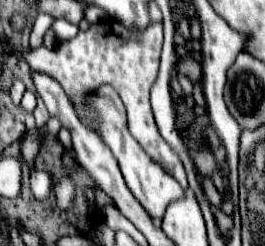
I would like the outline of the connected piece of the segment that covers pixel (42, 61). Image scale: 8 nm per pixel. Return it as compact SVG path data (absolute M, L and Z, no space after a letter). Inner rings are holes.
M100 20L96 24L90 24L88 30L78 32L72 40L62 42L58 50L56 48L46 50L46 46L40 46L36 50L18 52L18 60L26 58L34 72L44 72L54 80L58 80L74 106L84 106L88 102L88 96L92 96L96 88L110 84L120 94L126 106L130 134L138 140L138 144L154 162L168 168L170 174L180 182L180 186L188 190L184 166L180 158L172 152L172 148L160 138L150 106L150 88L158 78L158 66L160 66L162 24L152 24L142 34L130 34L124 26L118 26L118 22L116 24L114 22L106 24L106 22L112 20Z

